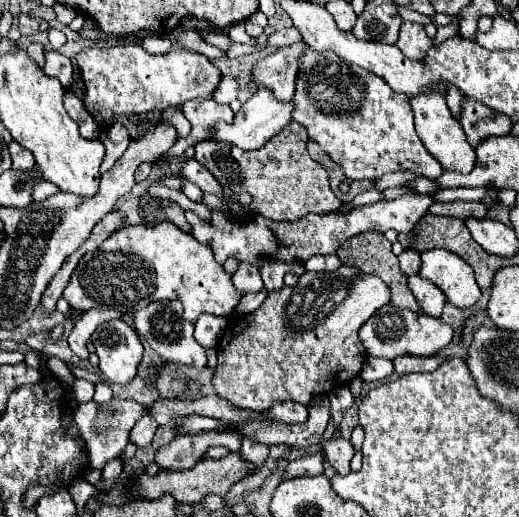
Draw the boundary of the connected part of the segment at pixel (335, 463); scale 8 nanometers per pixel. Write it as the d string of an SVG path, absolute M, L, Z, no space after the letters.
M328 439L322 441L324 453L326 453L326 461L330 461L330 465L336 469L338 475L346 475L350 473L350 459L354 455L354 447L348 439Z

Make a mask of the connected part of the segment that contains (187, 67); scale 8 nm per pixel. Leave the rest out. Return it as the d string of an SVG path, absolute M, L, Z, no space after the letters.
M118 45L118 47L108 47L108 49L84 49L76 55L82 81L86 87L84 93L84 105L90 113L98 113L94 117L98 125L110 125L114 123L114 115L140 115L140 113L150 113L150 111L162 111L168 107L180 107L182 101L196 99L196 97L210 97L210 93L217 88L221 80L221 72L213 65L205 55L192 53L192 51L170 51L164 55L152 55L148 53L142 45Z

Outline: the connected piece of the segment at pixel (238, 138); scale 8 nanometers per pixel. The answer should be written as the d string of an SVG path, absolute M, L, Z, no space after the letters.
M258 89L244 105L242 109L236 113L234 123L218 123L214 127L214 139L216 141L224 141L224 143L232 143L238 145L240 149L260 149L270 137L274 137L276 133L280 133L290 121L292 121L292 111L294 111L294 101L282 103L274 97L274 93L270 93L270 89Z

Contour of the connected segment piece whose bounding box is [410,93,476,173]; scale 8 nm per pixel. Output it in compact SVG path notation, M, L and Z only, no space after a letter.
M418 93L418 97L410 99L410 105L414 111L414 123L416 123L418 135L420 135L422 143L426 145L426 149L440 161L440 165L446 171L470 173L476 163L476 153L474 153L472 145L466 141L466 135L462 133L462 125L450 113L442 93Z

